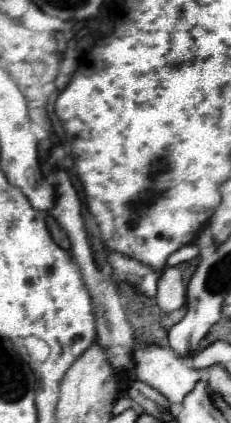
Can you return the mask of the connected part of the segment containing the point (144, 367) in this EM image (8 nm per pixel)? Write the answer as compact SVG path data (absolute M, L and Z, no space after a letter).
M148 345L134 353L134 361L138 381L158 389L170 403L182 403L202 377L202 373L192 369L186 359L178 359L170 347Z

